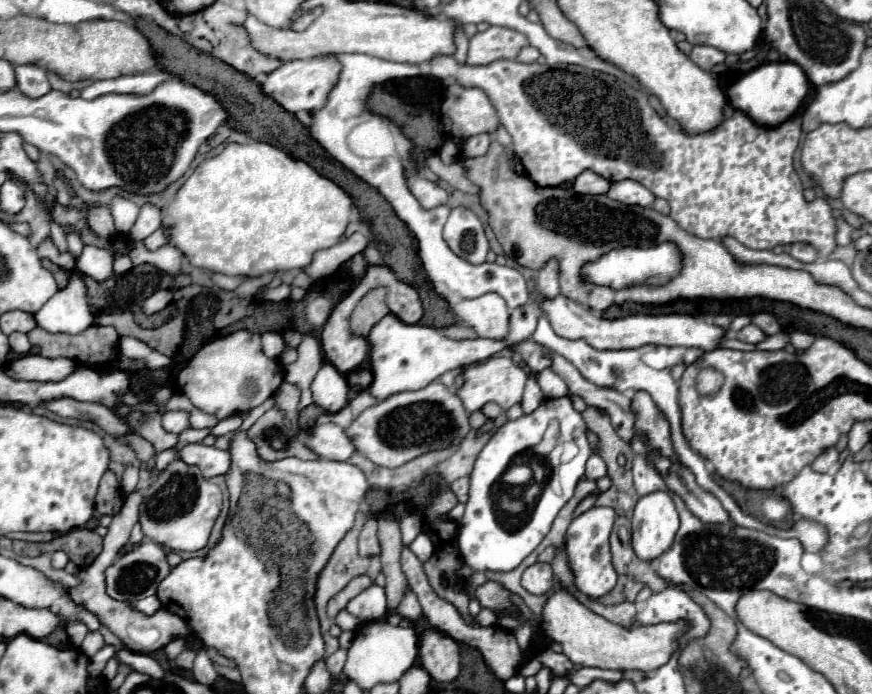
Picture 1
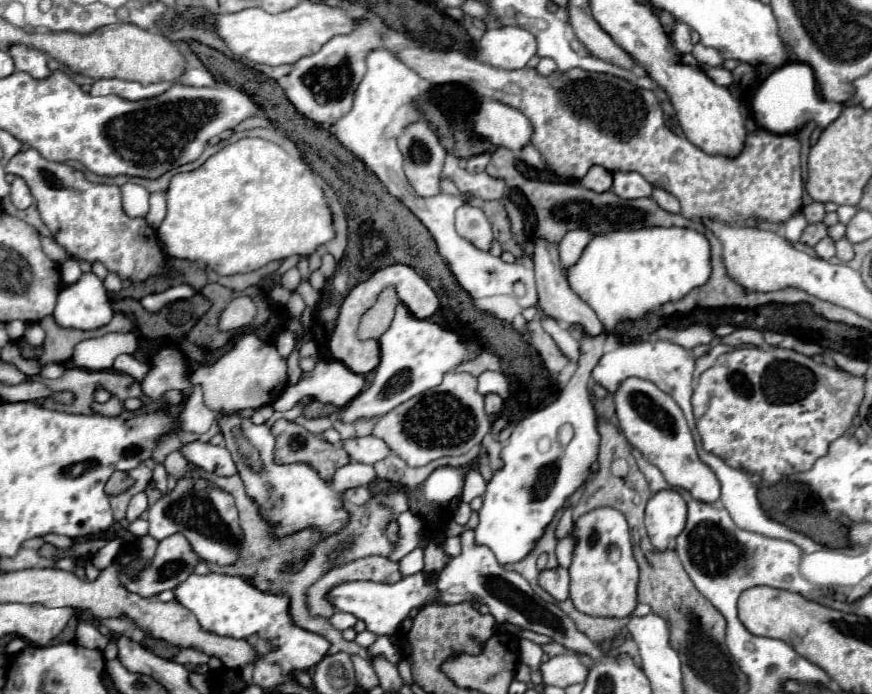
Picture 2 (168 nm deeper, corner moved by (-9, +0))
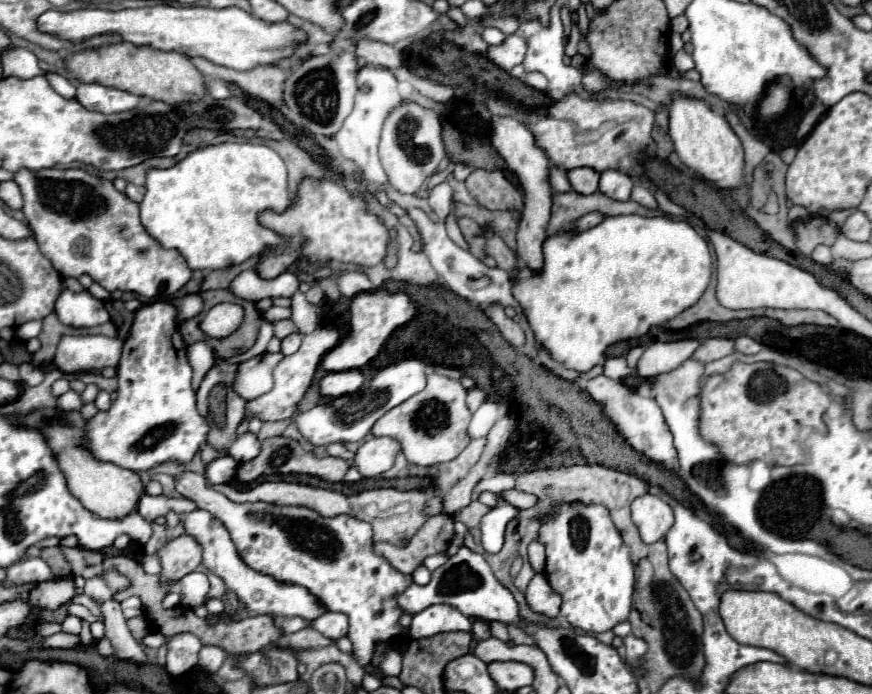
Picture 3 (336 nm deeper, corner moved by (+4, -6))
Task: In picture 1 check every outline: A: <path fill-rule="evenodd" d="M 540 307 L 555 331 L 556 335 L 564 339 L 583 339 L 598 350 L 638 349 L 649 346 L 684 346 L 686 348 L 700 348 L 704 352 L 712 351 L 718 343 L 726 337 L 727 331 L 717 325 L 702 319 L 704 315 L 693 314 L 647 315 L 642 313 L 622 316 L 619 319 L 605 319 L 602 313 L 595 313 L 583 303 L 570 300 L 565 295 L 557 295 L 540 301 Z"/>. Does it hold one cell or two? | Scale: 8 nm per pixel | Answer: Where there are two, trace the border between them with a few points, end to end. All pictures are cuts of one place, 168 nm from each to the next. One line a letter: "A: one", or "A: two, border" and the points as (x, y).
A: one

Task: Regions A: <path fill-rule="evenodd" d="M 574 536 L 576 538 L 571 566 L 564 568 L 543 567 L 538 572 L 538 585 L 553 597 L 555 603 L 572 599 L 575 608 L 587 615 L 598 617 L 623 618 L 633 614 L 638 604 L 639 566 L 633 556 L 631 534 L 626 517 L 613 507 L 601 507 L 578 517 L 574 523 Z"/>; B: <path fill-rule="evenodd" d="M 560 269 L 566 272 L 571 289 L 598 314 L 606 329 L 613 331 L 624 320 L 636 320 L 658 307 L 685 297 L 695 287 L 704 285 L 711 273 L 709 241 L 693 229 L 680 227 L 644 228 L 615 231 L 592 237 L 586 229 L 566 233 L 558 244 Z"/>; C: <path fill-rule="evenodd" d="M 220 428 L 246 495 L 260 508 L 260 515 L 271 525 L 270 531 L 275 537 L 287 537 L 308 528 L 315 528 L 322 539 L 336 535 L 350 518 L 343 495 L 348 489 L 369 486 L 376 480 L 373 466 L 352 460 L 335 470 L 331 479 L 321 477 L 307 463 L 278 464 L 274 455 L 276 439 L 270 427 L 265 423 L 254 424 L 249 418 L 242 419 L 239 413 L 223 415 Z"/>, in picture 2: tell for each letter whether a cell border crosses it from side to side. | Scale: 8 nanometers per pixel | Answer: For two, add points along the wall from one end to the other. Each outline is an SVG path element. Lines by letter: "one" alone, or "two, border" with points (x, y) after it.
A: two, border (568, 568), (569, 583), (570, 597)
B: two, border (592, 237), (582, 250), (580, 257), (565, 271)
C: one

